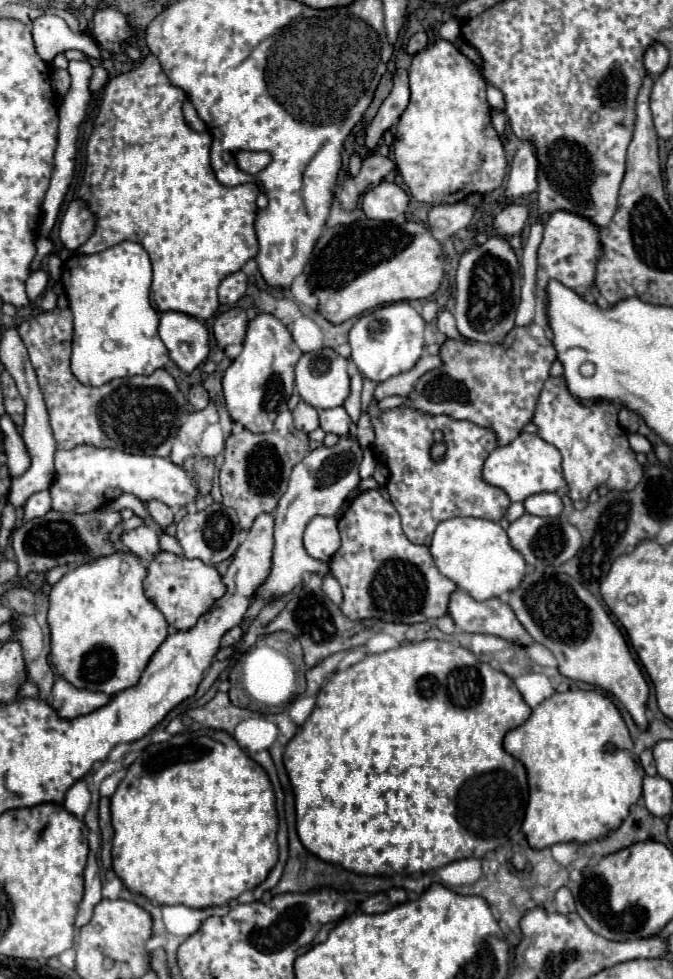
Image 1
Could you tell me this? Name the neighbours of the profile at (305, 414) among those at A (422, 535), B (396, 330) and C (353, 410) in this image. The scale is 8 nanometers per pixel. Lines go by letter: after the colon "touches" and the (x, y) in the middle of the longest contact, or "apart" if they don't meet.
A: apart
B: apart
C: apart

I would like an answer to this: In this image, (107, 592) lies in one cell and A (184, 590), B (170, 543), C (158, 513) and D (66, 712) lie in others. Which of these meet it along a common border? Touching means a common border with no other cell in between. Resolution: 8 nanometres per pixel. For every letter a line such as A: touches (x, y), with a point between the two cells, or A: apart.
A: touches (150, 600)
B: apart
C: apart
D: touches (82, 689)

